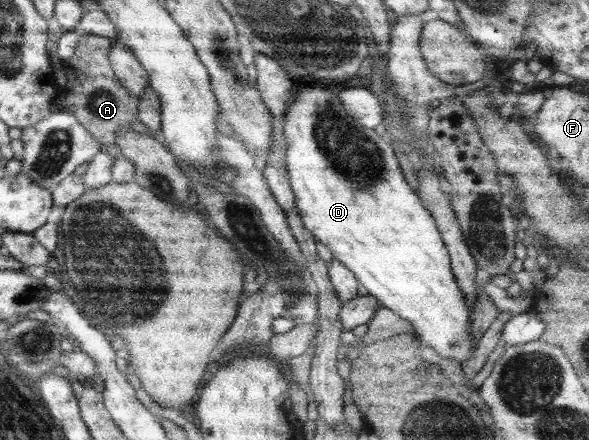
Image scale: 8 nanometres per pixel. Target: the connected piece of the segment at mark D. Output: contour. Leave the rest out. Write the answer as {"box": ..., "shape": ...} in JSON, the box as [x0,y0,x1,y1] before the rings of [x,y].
{"box":[282,87,474,363],"shape":[[[301,87],[299,91],[294,90],[293,97],[287,104],[282,119],[282,137],[285,145],[284,171],[286,172],[288,184],[292,189],[294,206],[299,213],[303,227],[319,243],[323,243],[329,249],[329,253],[332,253],[332,257],[342,263],[343,267],[352,271],[356,282],[367,291],[369,296],[379,301],[381,307],[391,310],[401,319],[408,321],[412,325],[413,334],[421,344],[429,346],[437,355],[445,357],[445,359],[453,359],[453,356],[456,355],[461,358],[459,362],[462,363],[474,349],[474,345],[470,343],[470,316],[466,306],[466,299],[455,283],[454,275],[451,273],[448,253],[437,231],[435,222],[433,222],[427,208],[422,206],[418,195],[405,182],[391,144],[383,136],[375,134],[372,129],[361,127],[352,117],[349,117],[345,113],[341,102],[337,99],[337,93],[333,93],[327,87]]]}

